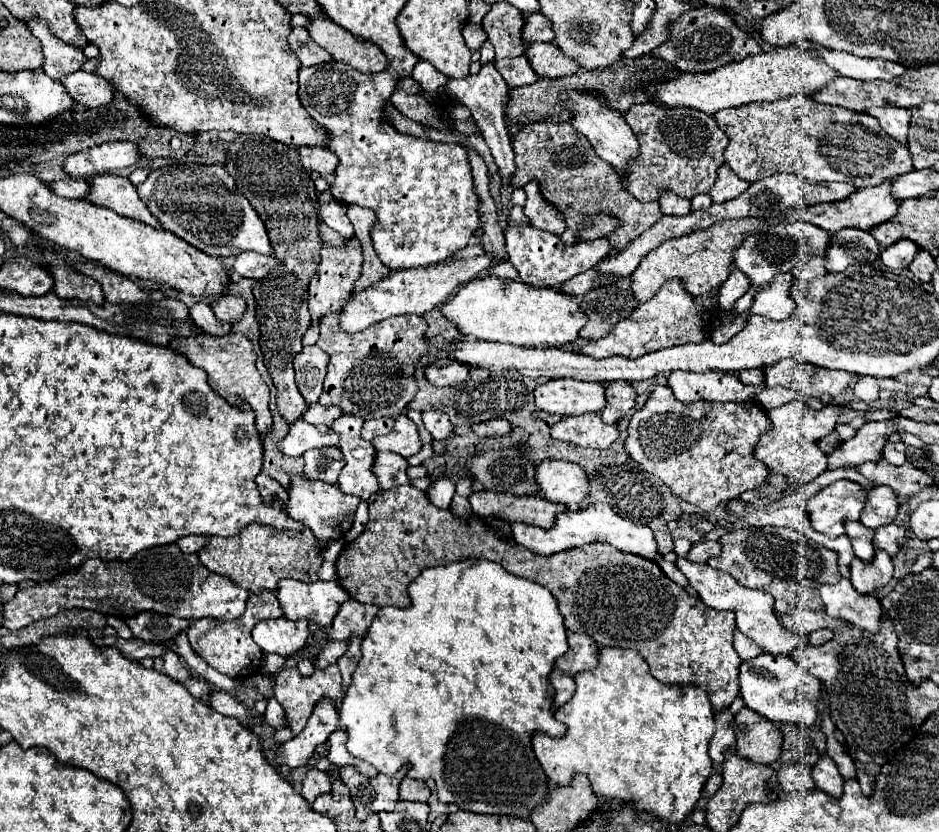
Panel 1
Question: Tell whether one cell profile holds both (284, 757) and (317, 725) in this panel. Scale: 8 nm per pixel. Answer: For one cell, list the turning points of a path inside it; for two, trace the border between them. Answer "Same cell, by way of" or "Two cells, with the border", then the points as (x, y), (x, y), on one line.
Same cell, by way of (297, 744), (312, 739)

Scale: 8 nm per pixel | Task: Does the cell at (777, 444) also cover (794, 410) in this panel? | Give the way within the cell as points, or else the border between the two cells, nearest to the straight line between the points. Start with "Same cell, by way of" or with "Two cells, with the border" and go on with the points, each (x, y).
Same cell, by way of (779, 439)

